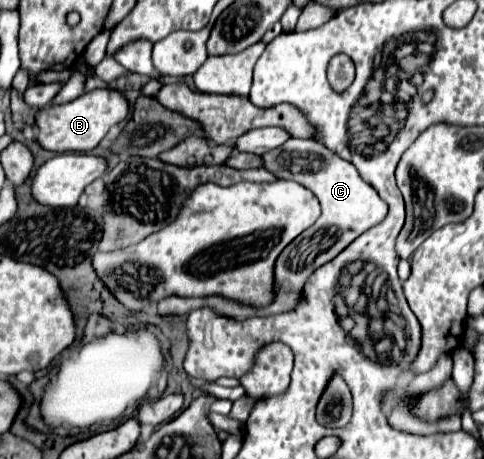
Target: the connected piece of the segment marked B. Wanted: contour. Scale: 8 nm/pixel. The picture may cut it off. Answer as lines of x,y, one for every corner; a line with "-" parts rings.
97,88
81,94
73,102
61,106
47,106
37,114
39,144
53,152
89,152
93,150
109,132
111,126
125,120
129,114
129,102
123,92
113,88

